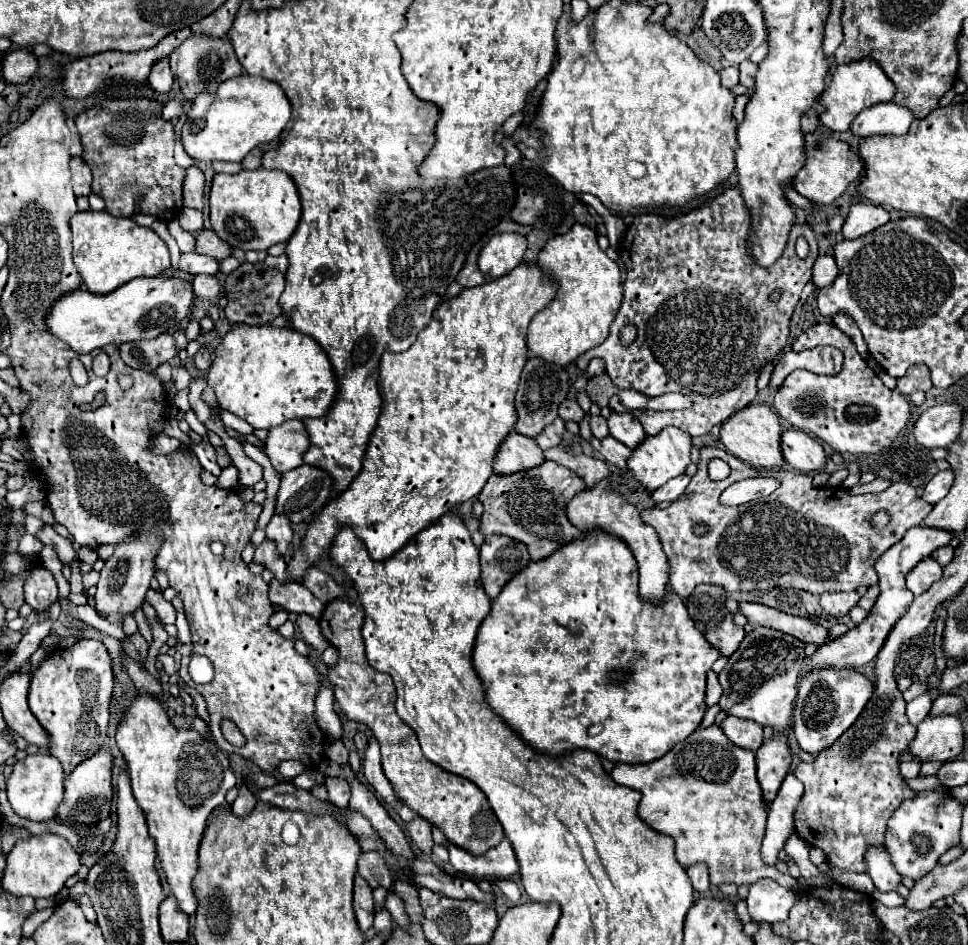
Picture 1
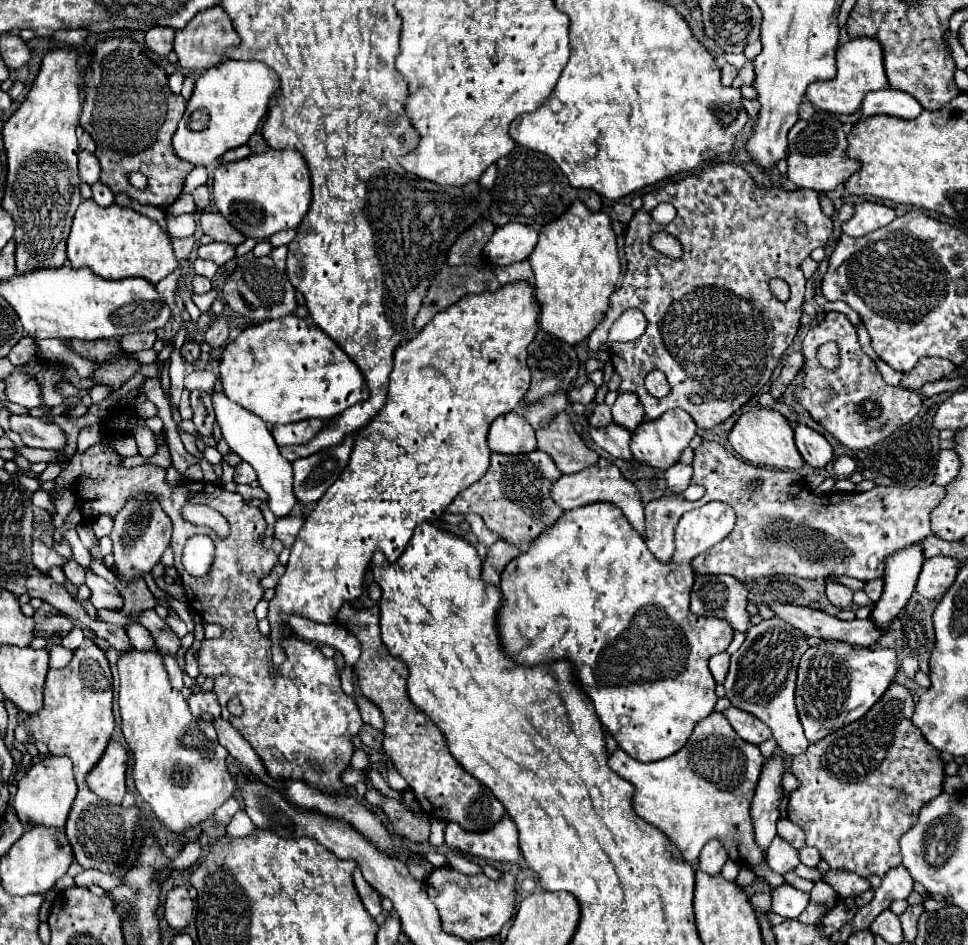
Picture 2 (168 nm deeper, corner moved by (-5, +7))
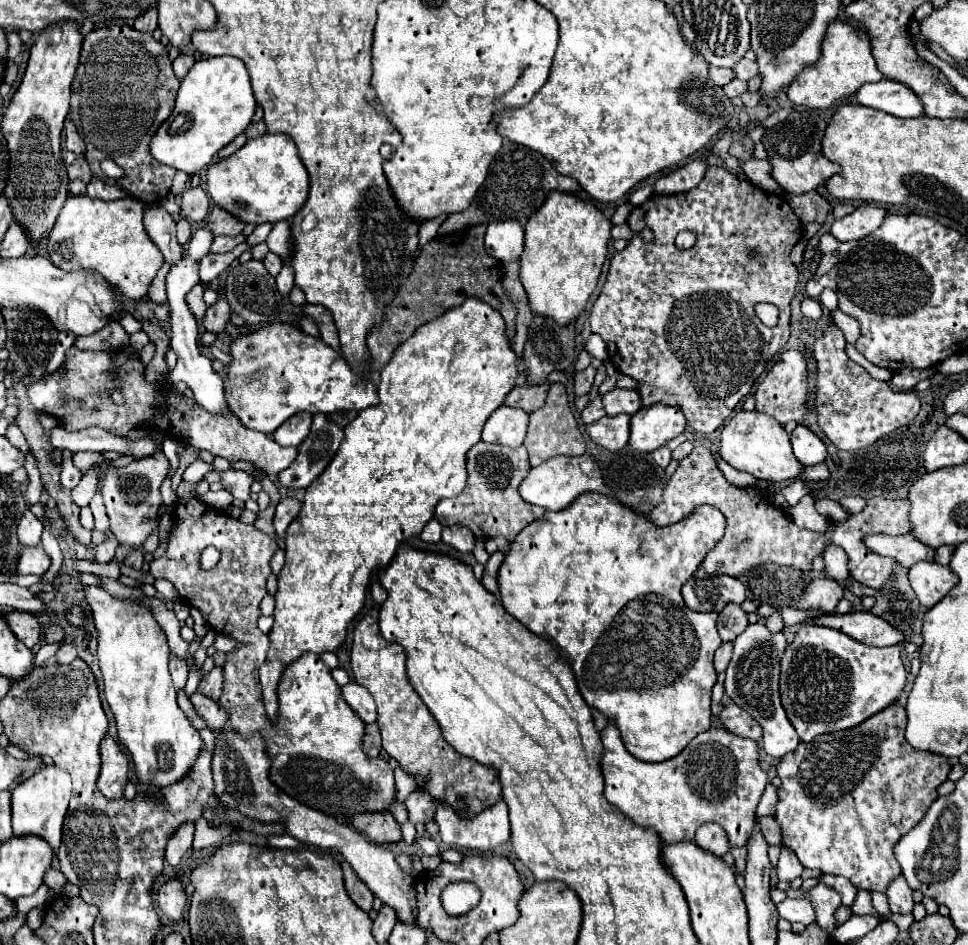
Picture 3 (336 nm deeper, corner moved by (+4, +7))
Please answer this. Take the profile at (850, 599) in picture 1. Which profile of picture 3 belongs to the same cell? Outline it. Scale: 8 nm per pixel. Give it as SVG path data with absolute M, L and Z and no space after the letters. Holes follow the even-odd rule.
M814 579L800 599L794 601L796 609L818 609L824 613L832 613L842 599L844 591L834 579Z

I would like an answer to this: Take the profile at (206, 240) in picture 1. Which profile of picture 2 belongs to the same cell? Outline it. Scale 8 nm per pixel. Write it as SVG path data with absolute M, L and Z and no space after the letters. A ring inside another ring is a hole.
M219 211L201 213L199 225L203 233L211 235L215 241L225 241L231 245L241 245L245 241L245 235L237 233L237 229L233 229L233 225L229 225L229 221L225 221L225 217L221 217Z

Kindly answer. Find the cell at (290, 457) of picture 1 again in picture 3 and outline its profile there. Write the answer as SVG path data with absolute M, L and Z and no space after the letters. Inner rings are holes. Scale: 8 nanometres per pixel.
M296 413L296 417L288 419L284 425L280 425L280 429L272 433L274 441L278 445L298 447L304 441L304 437L310 433L310 425L312 425L310 413Z

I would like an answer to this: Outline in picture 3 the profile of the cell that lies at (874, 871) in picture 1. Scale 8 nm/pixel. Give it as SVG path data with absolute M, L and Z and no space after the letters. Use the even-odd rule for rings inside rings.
M894 877L886 889L886 897L890 903L892 913L910 913L914 899L912 899L912 889L904 881L904 877Z

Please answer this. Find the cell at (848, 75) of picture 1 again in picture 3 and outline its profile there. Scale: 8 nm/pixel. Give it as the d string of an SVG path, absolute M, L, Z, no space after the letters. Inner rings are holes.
M834 21L824 35L820 61L804 69L786 89L786 95L796 105L810 107L810 109L828 109L836 101L854 95L864 83L880 81L880 79L882 79L882 73L876 67L868 33L862 27Z

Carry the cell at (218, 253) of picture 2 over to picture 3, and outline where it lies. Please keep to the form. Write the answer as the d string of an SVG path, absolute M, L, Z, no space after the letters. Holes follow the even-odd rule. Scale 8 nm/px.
M236 235L236 237L216 237L214 243L212 243L212 247L210 247L210 251L212 253L228 253L228 251L232 251L236 245L240 245L244 241L246 241L244 235Z

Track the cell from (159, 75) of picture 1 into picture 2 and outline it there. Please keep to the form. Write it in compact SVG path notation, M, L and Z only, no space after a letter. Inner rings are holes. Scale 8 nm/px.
M153 27L145 33L145 45L157 55L157 57L167 57L167 53L173 49L173 29L165 27Z

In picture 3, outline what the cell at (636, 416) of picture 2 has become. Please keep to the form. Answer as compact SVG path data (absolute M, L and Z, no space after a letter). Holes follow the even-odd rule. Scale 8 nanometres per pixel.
M612 389L602 397L606 415L614 417L620 413L634 415L642 405L640 405L640 395L634 389Z

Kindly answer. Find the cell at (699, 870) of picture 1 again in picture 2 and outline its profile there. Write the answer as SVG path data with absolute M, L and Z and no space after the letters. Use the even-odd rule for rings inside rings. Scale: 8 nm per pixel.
M709 841L699 857L699 869L705 873L721 873L721 867L725 865L725 861L729 859L729 855L725 853L725 847L719 841Z

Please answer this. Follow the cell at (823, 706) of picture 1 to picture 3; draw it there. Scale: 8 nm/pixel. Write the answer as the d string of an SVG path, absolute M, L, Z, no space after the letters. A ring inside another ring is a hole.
M810 623L800 625L798 635L782 657L782 705L802 741L862 723L886 705L892 705L902 693L904 683L906 669L900 659L900 645L874 649L836 629Z

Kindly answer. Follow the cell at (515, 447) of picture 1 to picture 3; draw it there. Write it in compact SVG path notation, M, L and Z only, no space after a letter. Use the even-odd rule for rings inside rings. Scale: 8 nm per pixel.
M502 405L500 409L496 409L496 413L492 413L492 417L488 417L482 431L482 441L516 449L524 441L526 427L528 415L524 411Z

